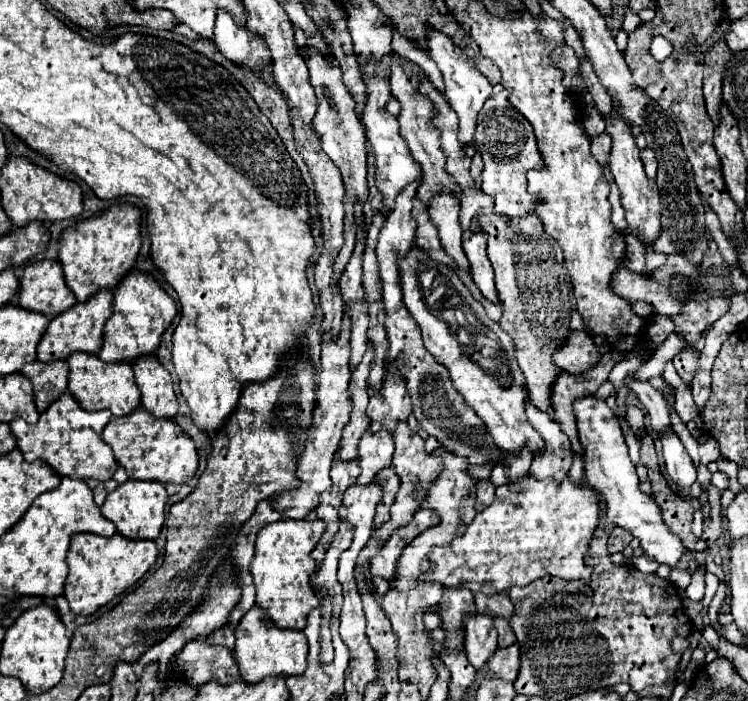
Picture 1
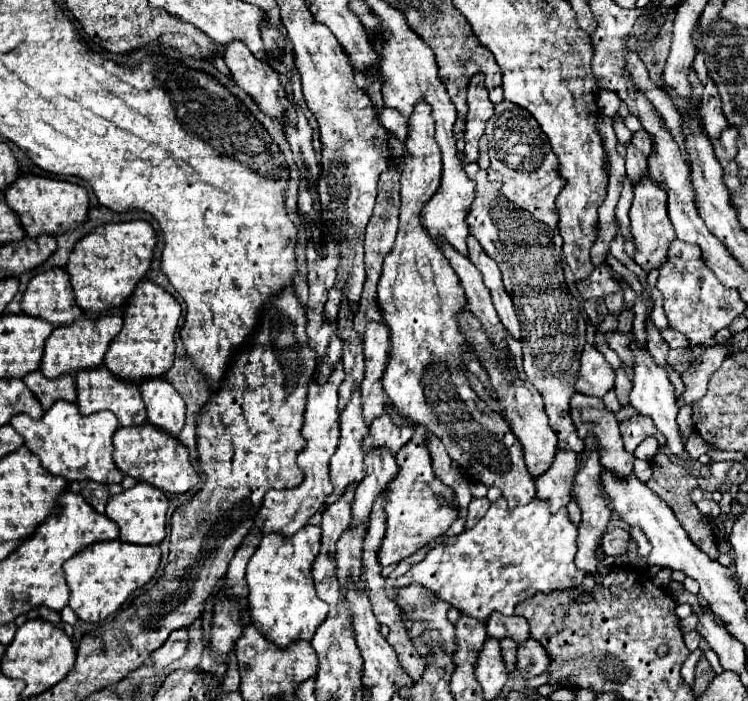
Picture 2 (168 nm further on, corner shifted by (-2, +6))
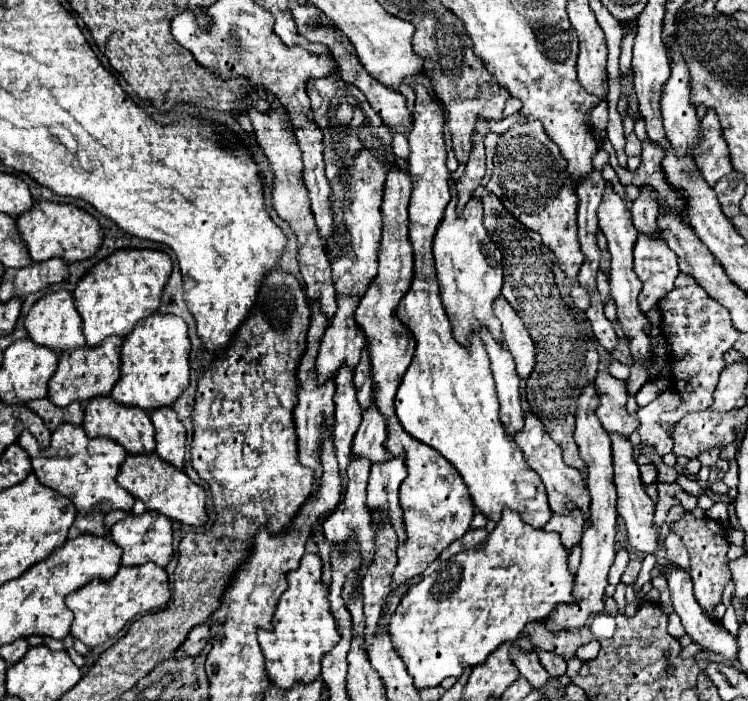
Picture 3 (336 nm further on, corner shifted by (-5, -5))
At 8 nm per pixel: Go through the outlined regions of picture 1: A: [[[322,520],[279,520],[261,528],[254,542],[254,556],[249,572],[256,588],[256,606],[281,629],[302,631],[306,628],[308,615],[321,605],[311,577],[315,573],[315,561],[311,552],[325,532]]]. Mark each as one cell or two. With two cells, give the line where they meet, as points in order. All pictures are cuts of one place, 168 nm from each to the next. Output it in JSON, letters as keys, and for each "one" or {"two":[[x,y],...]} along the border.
{"A":"one"}

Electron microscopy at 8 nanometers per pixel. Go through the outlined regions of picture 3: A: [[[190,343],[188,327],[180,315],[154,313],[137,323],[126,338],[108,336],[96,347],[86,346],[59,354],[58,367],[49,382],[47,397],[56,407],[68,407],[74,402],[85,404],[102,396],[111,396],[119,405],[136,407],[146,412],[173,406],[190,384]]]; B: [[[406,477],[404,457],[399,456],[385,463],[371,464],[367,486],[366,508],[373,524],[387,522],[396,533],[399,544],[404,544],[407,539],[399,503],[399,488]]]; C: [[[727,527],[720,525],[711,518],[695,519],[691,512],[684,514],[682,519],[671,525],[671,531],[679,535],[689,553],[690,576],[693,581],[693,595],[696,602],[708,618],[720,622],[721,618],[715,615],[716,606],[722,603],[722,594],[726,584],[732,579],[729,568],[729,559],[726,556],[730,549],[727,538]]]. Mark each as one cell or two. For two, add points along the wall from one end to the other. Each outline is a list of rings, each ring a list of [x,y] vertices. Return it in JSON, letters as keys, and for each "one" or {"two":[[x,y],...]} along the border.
{"A":{"two":[[123,338],[120,349],[120,374],[111,389],[111,395]]},"B":"one","C":"one"}

